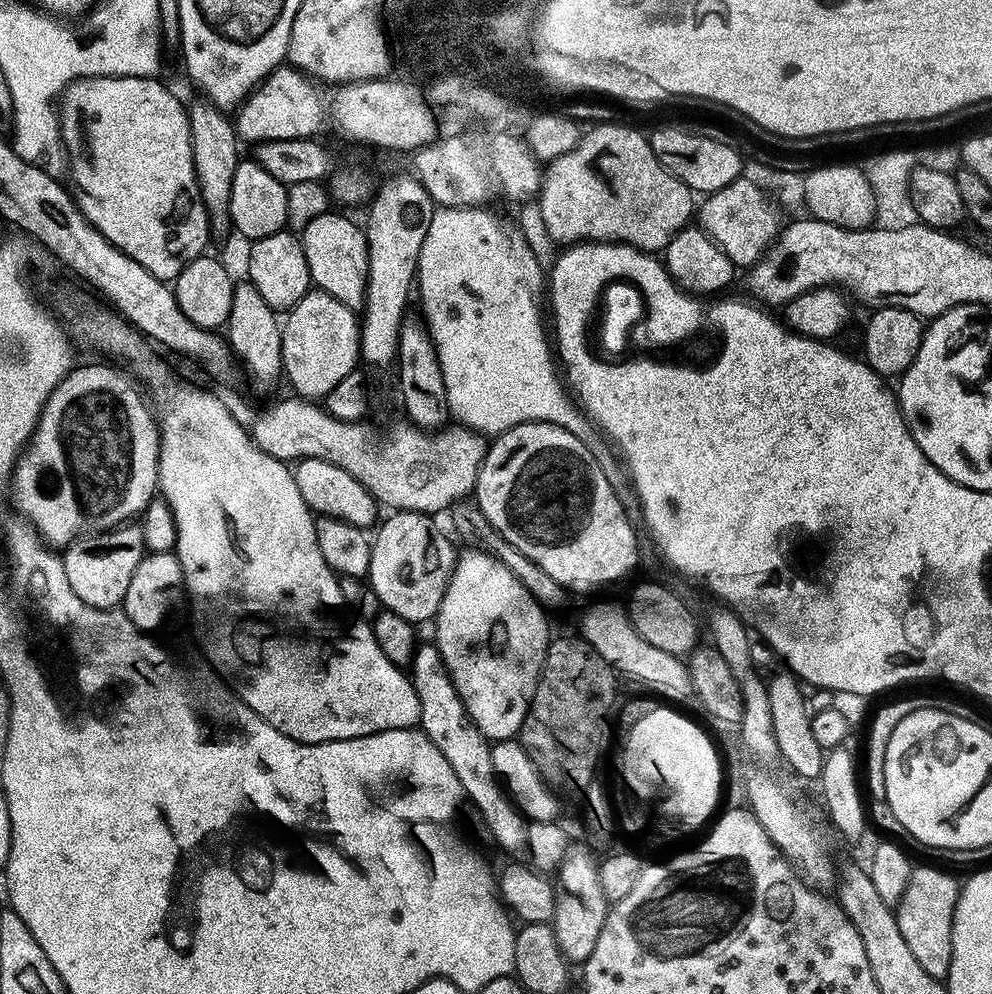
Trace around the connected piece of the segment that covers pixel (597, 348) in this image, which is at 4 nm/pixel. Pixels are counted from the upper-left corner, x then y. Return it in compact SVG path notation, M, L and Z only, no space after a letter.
M613 274L610 279L598 284L586 310L586 331L579 337L578 346L586 352L593 367L617 362L627 348L634 348L637 344L648 348L656 346L652 330L652 303L641 280L632 280L626 274Z

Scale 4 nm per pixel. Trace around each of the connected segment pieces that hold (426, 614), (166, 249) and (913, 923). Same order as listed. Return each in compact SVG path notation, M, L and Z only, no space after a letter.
M393 511L388 517L379 521L374 535L371 537L372 553L370 554L370 570L366 583L374 594L378 594L378 602L385 612L398 614L398 618L406 618L414 626L420 626L423 620L431 621L440 609L448 579L456 565L457 549L452 549L452 544L436 529L436 524L431 515L423 512L398 512Z
M89 74L81 79L73 80L72 83L64 89L58 100L58 115L60 118L60 136L64 139L64 151L66 153L66 172L67 175L72 175L73 185L71 184L71 187L74 189L74 199L82 215L85 216L114 247L125 252L130 258L134 258L134 262L138 262L138 266L146 266L146 270L150 270L150 274L154 274L159 280L172 282L175 281L178 274L182 274L182 270L191 260L205 255L207 248L204 247L208 244L208 236L210 237L210 221L208 219L208 209L204 206L204 199L200 197L200 185L196 183L196 171L192 165L192 139L190 138L190 126L188 125L188 109L183 103L180 105L179 98L176 97L166 85L159 84L158 81L159 79L149 78L147 76L93 76Z
M916 866L894 908L898 930L902 930L906 946L910 946L922 970L937 978L947 977L952 967L952 915L956 909L957 895L958 880L956 884L950 873Z

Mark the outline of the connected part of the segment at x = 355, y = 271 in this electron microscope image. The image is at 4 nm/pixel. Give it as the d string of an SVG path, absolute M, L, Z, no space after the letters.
M329 210L302 230L302 243L306 254L306 266L310 266L312 283L319 291L338 298L347 308L360 310L364 307L364 292L368 289L368 238L363 227L360 228L348 216L339 216L336 210Z

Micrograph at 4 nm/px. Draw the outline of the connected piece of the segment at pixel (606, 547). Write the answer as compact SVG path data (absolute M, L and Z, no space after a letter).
M520 424L497 435L487 445L484 461L478 470L474 503L480 507L482 514L486 514L486 522L490 522L490 526L494 526L494 530L498 534L502 534L502 538L506 538L506 542L510 542L510 546L514 546L522 554L526 554L526 558L530 558L530 562L542 566L542 570L546 570L546 574L550 574L550 578L554 578L554 582L561 584L569 593L596 592L599 588L606 587L607 584L616 584L619 580L626 579L636 568L636 559L639 558L640 552L636 549L636 532L632 529L627 514L624 513L625 501L616 496L614 490L610 488L610 483L606 482L606 477L602 474L602 469L598 466L594 455L590 454L586 446L574 437L570 430L564 430L558 425Z

